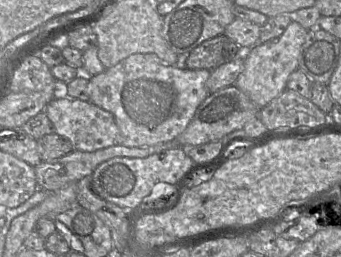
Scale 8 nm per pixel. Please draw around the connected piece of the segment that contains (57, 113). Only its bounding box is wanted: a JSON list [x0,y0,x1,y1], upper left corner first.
[44,84,120,152]

